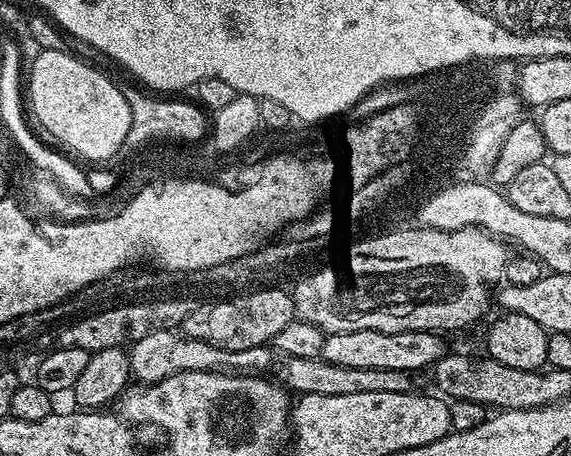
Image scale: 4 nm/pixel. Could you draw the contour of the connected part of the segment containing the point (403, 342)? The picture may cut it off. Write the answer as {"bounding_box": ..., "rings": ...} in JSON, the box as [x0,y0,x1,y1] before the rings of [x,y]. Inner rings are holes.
{"bounding_box":[321,330,447,372],"rings":[[[412,330],[411,332],[335,332],[325,335],[325,343],[321,349],[321,357],[331,364],[339,364],[343,368],[391,368],[395,372],[414,372],[432,367],[433,363],[445,357],[447,347],[440,333],[431,330]]]}

